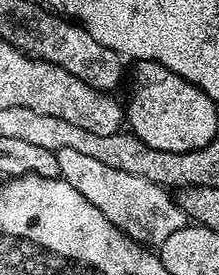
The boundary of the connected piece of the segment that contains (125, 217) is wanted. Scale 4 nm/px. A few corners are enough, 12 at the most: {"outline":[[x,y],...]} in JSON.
{"outline":[[65,147],[59,176],[158,247],[189,223],[164,186]]}

